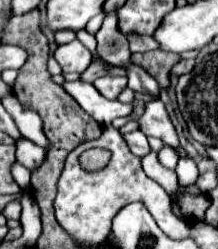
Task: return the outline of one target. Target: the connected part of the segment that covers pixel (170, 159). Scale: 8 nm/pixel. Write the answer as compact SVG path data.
M165 146L165 148L159 152L159 162L161 162L165 168L169 168L169 170L175 170L177 160L179 160L179 156L177 156L177 152L175 152L171 146Z

